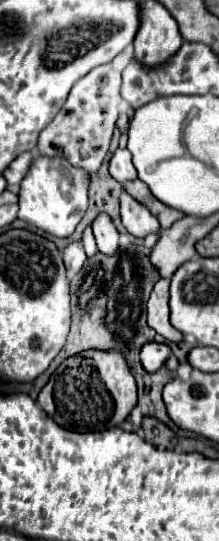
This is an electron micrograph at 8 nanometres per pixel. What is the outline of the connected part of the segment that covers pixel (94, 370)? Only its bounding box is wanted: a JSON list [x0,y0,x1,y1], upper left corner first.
[38,351,136,433]

